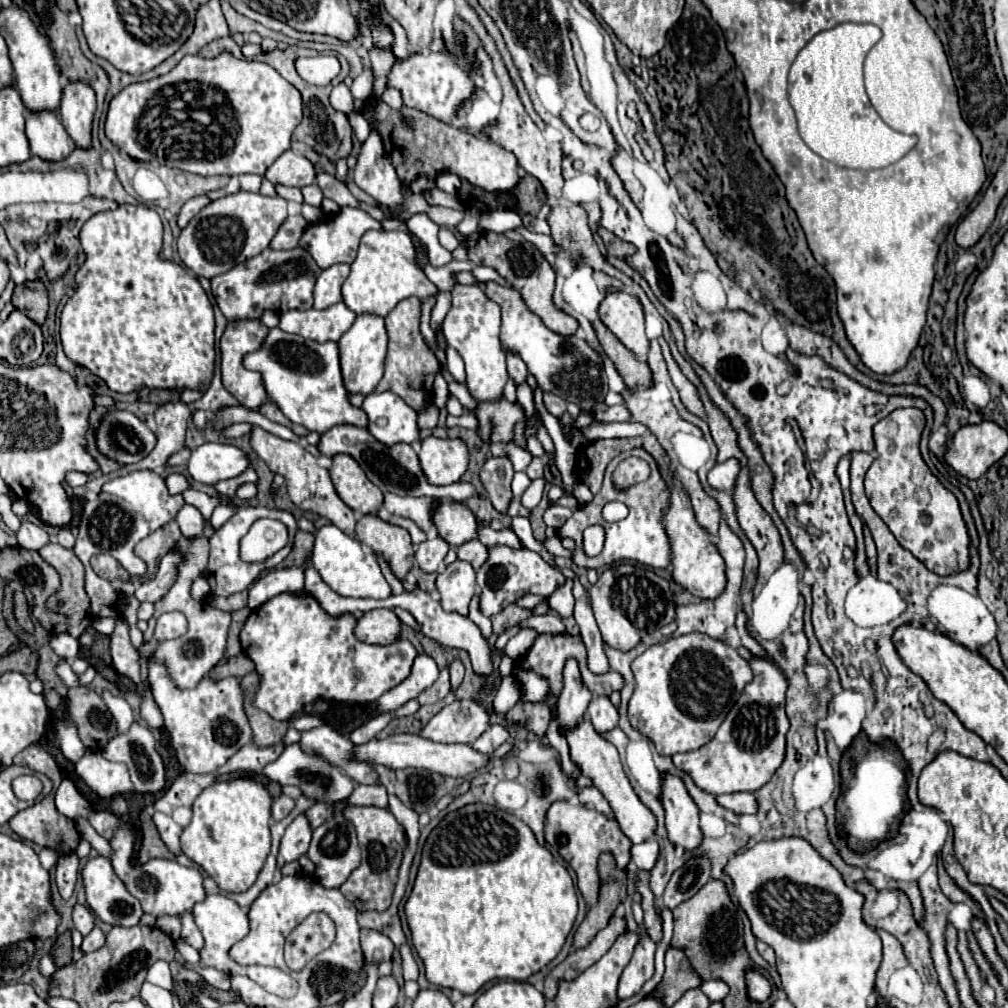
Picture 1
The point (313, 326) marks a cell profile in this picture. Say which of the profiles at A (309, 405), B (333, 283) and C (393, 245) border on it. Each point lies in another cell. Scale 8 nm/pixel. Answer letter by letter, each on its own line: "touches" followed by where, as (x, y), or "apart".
A: touches (304, 337)
B: touches (328, 307)
C: touches (348, 308)

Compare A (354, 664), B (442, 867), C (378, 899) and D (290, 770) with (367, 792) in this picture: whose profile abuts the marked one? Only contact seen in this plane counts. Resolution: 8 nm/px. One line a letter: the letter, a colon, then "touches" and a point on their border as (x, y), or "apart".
A: apart
B: apart
C: touches (368, 805)
D: touches (351, 792)

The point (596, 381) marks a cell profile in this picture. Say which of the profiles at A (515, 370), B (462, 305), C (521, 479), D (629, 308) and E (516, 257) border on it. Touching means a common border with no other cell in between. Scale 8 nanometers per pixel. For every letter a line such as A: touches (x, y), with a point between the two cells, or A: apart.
A: touches (521, 359)
B: touches (500, 320)
C: apart
D: apart
E: touches (539, 316)

